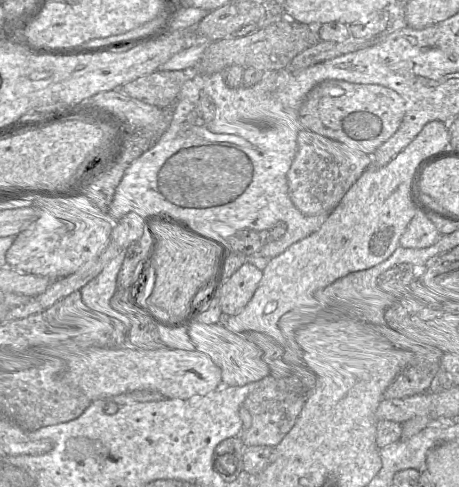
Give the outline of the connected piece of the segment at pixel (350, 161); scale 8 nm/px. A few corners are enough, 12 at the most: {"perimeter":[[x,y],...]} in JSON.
{"perimeter":[[301,129],[291,205],[331,212],[372,156]]}

